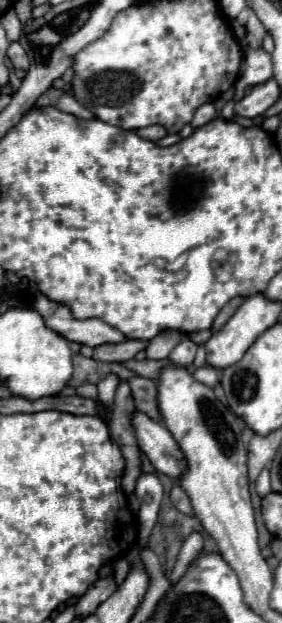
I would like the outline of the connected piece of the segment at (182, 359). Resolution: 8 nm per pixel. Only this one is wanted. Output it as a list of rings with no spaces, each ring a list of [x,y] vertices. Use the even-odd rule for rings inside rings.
[[[184,337],[184,339],[172,349],[172,353],[168,355],[168,359],[170,359],[174,365],[188,367],[188,365],[192,365],[192,361],[194,361],[194,357],[196,357],[196,349],[198,349],[198,345],[196,345],[192,339]]]

